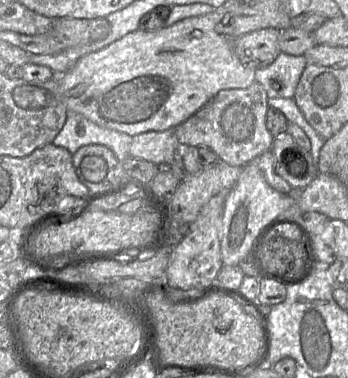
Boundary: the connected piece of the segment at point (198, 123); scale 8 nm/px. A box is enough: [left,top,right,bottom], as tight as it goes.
[174,81,273,167]

